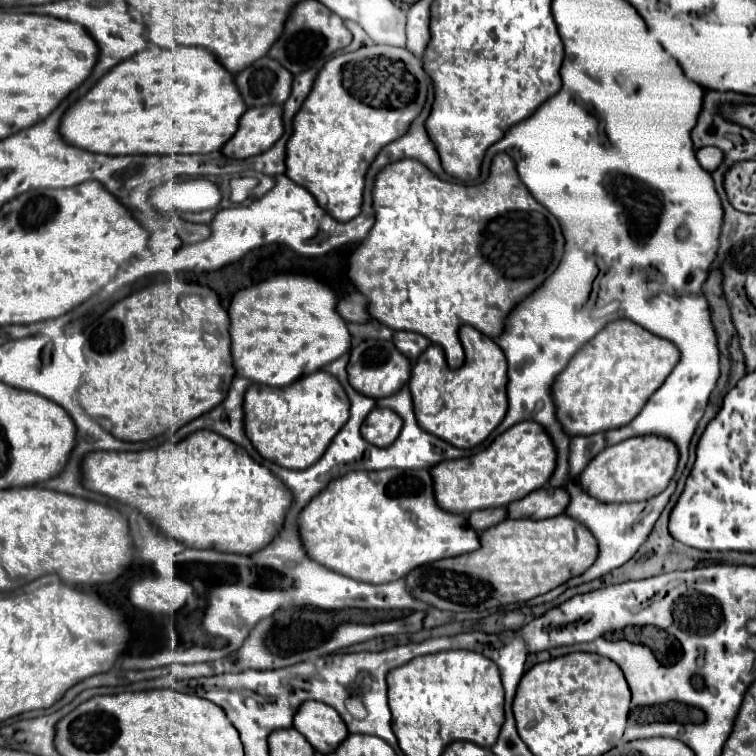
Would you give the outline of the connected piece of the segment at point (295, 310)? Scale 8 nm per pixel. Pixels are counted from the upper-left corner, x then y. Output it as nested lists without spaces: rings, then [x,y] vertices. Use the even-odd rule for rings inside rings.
[[[280,273],[262,280],[260,284],[236,292],[228,308],[232,320],[230,334],[236,374],[268,386],[288,386],[296,382],[300,376],[312,374],[324,368],[326,364],[338,360],[352,348],[352,340],[346,320],[338,314],[336,308],[338,296],[330,286],[300,274]]]

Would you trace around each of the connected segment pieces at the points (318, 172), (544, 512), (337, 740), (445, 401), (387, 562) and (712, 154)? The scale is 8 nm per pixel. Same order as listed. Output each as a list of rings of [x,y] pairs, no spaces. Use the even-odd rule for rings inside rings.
[[[364,46],[356,52],[340,54],[328,60],[318,72],[310,96],[294,118],[294,134],[286,146],[286,176],[304,186],[336,220],[352,220],[362,212],[364,178],[370,164],[386,144],[408,132],[412,120],[422,112],[428,100],[428,86],[430,78],[424,72],[422,60],[408,48]]]
[[[548,486],[548,488],[534,490],[526,498],[508,504],[508,512],[512,512],[510,518],[544,520],[544,518],[560,516],[568,504],[570,504],[570,496],[564,488]]]
[[[304,702],[294,716],[294,728],[322,754],[334,752],[348,736],[340,714],[322,702]]]
[[[462,326],[460,340],[466,352],[464,366],[460,366],[458,370],[448,368],[442,348],[438,344],[432,344],[428,350],[424,350],[424,356],[420,356],[412,370],[410,392],[416,418],[426,432],[448,440],[452,446],[474,448],[482,444],[506,416],[508,364],[502,348],[490,336],[478,332],[476,328]]]
[[[384,470],[384,472],[350,472],[344,480],[328,484],[324,496],[316,496],[312,504],[300,514],[300,536],[308,544],[308,552],[318,564],[332,568],[348,578],[370,584],[386,584],[404,578],[410,570],[462,554],[476,552],[480,548],[480,532],[468,526],[468,518],[442,510],[434,498],[434,482],[430,470]]]
[[[708,146],[708,148],[700,148],[700,150],[696,152],[696,158],[700,160],[700,166],[702,166],[704,170],[714,172],[714,170],[722,164],[722,160],[724,160],[724,152],[722,152],[720,148],[712,148],[712,146]]]

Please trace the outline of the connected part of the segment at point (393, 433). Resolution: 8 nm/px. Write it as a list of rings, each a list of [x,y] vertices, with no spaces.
[[[374,408],[362,424],[362,436],[374,446],[390,446],[400,430],[404,420],[390,408]]]

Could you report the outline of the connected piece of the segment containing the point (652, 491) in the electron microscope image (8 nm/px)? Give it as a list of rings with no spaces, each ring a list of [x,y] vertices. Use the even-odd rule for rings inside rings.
[[[644,434],[604,448],[582,472],[580,484],[604,502],[636,502],[658,496],[670,484],[678,466],[678,448],[666,436]]]

